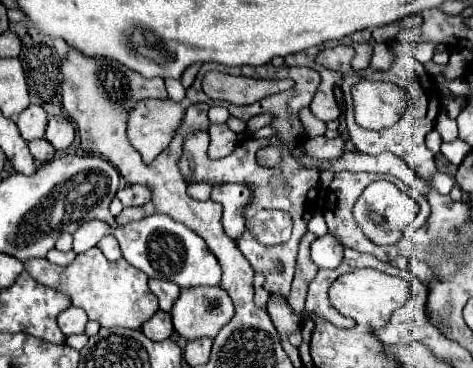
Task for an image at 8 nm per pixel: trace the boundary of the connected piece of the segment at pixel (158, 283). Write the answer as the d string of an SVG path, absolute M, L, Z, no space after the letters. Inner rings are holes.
M149 280L149 288L151 292L159 298L159 308L169 312L173 306L173 300L179 298L181 288L173 282L165 282L165 280Z

